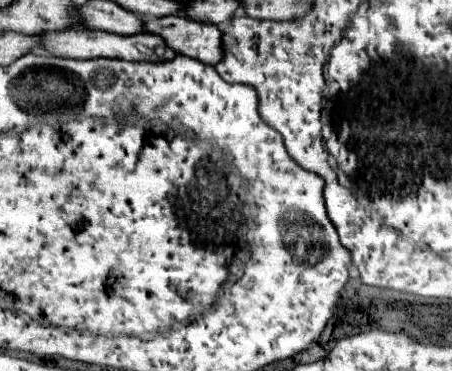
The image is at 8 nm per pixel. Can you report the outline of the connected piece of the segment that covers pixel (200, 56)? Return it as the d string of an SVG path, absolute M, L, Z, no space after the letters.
M183 16L145 18L145 32L163 36L177 54L195 58L203 64L215 66L223 60L223 32L215 24Z

